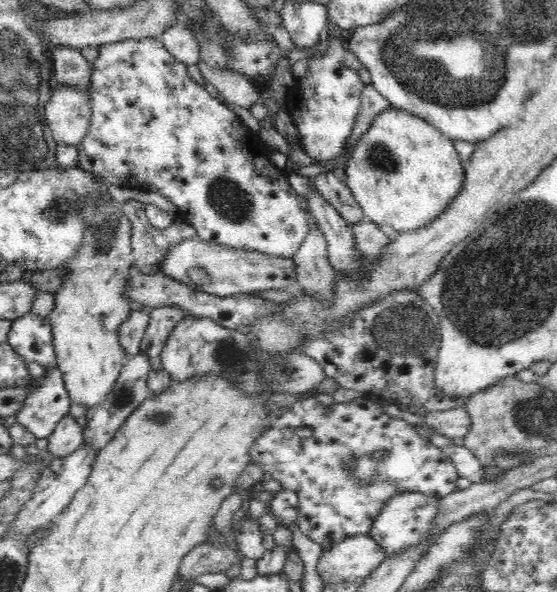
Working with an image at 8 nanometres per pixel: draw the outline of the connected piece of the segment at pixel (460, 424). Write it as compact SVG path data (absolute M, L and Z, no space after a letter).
M466 407L434 411L425 415L428 428L446 436L446 438L463 437L470 430L471 418Z

